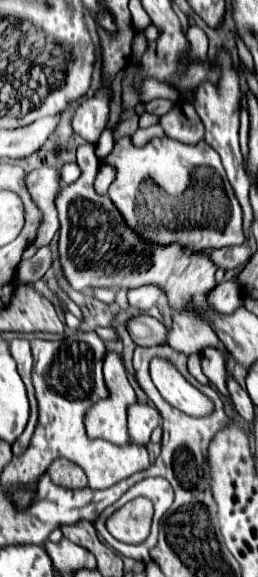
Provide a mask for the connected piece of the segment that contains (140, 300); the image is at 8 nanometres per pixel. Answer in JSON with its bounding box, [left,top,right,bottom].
[128,285,162,313]

